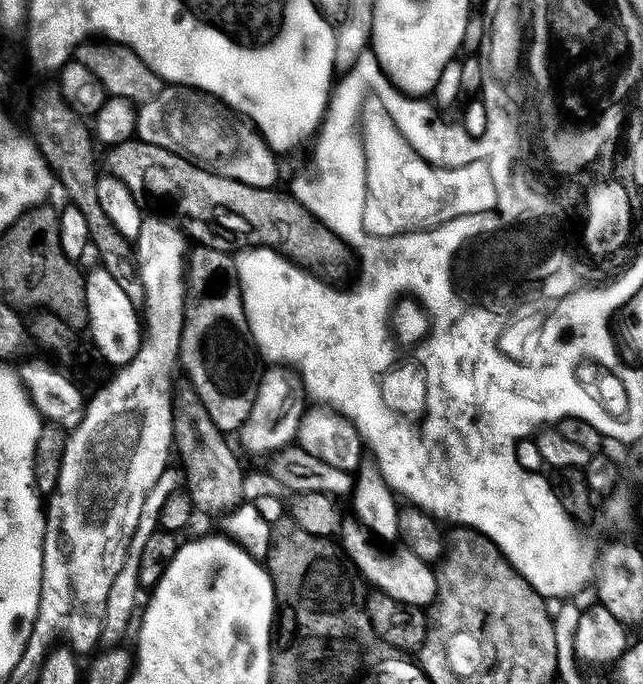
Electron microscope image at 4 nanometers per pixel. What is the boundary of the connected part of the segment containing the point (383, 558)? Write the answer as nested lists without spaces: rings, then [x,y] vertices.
[[[352,518],[349,520],[349,524],[347,521],[338,533],[339,547],[342,549],[345,557],[350,561],[352,567],[356,569],[357,573],[359,573],[373,589],[386,588],[388,592],[391,592],[393,596],[398,598],[398,602],[409,604],[412,608],[424,610],[436,603],[436,574],[431,563],[428,563],[422,558],[418,558],[418,554],[414,554],[411,550],[403,546],[395,553],[382,550],[376,536],[369,532],[367,528],[364,528],[357,519]]]

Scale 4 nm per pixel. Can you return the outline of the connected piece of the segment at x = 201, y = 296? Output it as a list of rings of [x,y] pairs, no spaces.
[[[196,246],[187,261],[187,312],[182,330],[178,364],[188,375],[187,383],[208,407],[213,422],[225,434],[239,433],[245,422],[246,406],[254,397],[252,356],[254,345],[248,328],[247,310],[236,279],[235,262],[220,246]]]

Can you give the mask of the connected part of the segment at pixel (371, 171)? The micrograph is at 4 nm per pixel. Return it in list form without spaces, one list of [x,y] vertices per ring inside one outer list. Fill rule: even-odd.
[[[378,92],[369,93],[361,106],[360,137],[367,162],[367,204],[364,230],[388,238],[429,225],[444,208],[448,184],[438,180],[436,168],[409,146],[388,114]]]

